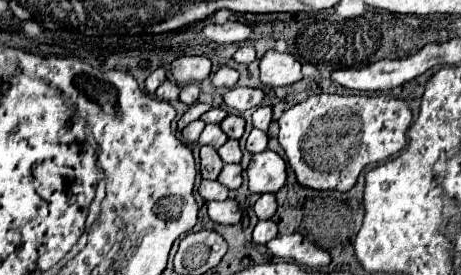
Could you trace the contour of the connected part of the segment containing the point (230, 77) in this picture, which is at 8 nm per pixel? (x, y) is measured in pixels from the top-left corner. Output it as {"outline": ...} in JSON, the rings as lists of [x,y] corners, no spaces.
{"outline":[[[221,67],[217,73],[213,73],[211,81],[213,81],[215,87],[231,89],[231,87],[237,85],[237,81],[239,81],[239,73],[237,73],[235,69],[231,69],[231,67]]]}

